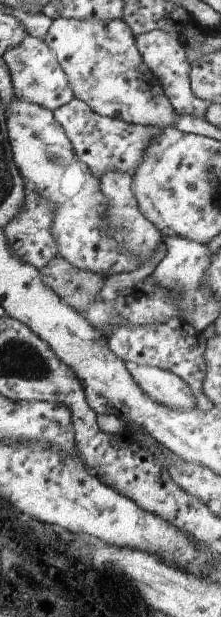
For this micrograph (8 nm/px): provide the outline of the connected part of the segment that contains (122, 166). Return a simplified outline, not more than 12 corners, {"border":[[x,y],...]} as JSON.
{"border":[[75,98],[53,111],[98,181],[134,174],[158,125],[97,115]]}

